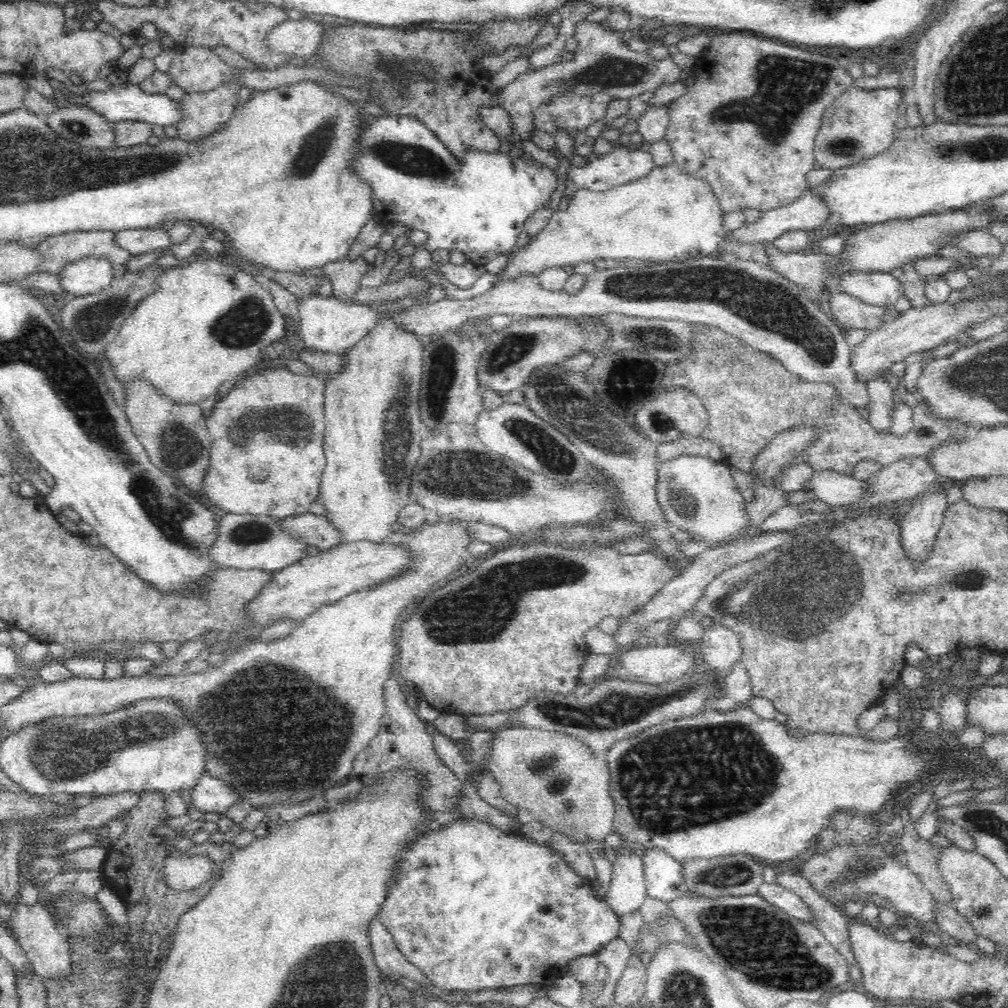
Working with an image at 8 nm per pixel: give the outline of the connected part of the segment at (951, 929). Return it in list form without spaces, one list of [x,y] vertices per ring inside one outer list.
[[[936,902],[936,907],[938,912],[934,914],[932,921],[936,922],[942,934],[955,938],[960,945],[972,944],[976,940],[977,934],[972,925],[956,907],[939,904],[939,902]]]

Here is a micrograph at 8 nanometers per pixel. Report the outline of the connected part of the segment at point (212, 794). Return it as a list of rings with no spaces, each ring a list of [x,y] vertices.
[[[205,774],[190,790],[193,807],[202,812],[225,814],[234,804],[240,803],[236,791],[232,792],[230,785],[222,779],[215,779]]]

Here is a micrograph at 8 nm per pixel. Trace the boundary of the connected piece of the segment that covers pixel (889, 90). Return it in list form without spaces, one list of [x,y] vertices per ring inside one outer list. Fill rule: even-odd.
[[[851,87],[838,97],[822,114],[820,130],[816,132],[815,161],[821,168],[836,169],[858,165],[862,160],[869,160],[882,155],[894,143],[894,130],[898,122],[898,106],[903,102],[904,92],[900,87],[882,87],[874,90],[864,90]]]

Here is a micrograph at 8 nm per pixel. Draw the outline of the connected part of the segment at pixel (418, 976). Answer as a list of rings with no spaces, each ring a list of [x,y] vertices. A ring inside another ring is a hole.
[[[375,915],[368,924],[368,935],[370,935],[370,946],[375,958],[375,964],[384,978],[400,984],[402,978],[419,982],[423,987],[428,984],[422,970],[414,967],[396,946],[393,936],[378,915]]]

